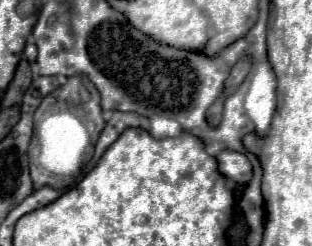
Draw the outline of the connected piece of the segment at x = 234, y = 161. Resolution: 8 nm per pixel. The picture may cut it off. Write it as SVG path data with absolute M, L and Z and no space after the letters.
M223 150L217 154L217 160L219 160L219 170L227 178L239 184L247 184L253 178L253 168L245 154L235 152L235 150Z

